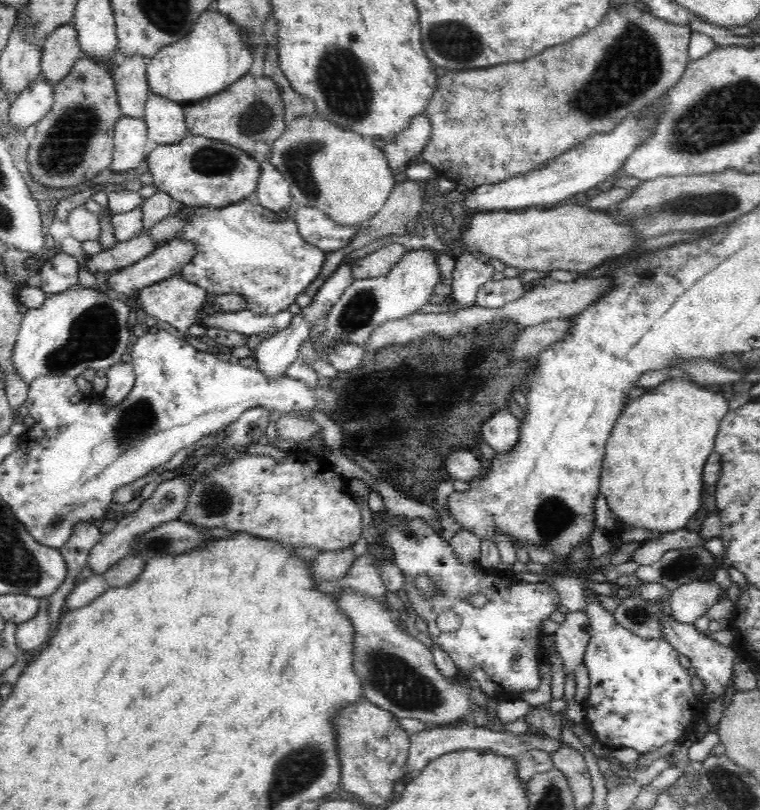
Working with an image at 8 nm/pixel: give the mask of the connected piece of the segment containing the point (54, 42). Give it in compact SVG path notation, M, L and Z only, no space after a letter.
M71 24L54 30L42 44L41 73L54 86L66 76L74 62L84 53L79 49L78 35Z

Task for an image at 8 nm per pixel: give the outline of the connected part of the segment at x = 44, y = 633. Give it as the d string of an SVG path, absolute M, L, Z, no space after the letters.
M48 597L38 598L38 602L40 604L38 614L34 618L17 625L15 637L21 654L37 649L49 636L50 619L47 611L47 606L49 605Z

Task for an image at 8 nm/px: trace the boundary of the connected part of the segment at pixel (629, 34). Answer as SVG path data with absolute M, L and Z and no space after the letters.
M627 1L617 7L611 7L600 24L590 30L590 34L584 34L582 38L574 38L574 42L566 42L566 48L556 46L554 50L546 50L546 54L538 54L538 56L530 58L530 62L524 62L522 66L496 66L490 70L466 70L466 72L447 71L444 76L439 78L438 90L434 92L425 108L425 112L432 119L432 136L430 142L424 146L424 150L420 152L420 160L431 164L438 173L438 177L444 176L469 189L497 183L536 167L543 167L550 159L562 154L563 151L570 150L571 147L578 146L590 135L610 132L619 122L622 122L623 118L626 118L626 115L638 113L674 87L683 78L686 66L690 62L687 52L692 33L693 30L689 25L667 22L665 19L649 14L648 10L640 8L633 2Z

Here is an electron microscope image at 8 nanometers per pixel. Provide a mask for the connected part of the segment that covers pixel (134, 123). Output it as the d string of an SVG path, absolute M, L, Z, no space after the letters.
M120 117L114 126L112 173L128 173L147 158L151 144L147 138L146 121L142 118Z

